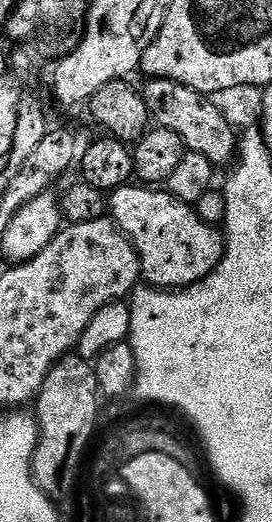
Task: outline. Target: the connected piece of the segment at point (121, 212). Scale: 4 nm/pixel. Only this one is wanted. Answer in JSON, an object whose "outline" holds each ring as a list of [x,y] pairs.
{"outline":[[[131,182],[109,193],[108,216],[134,243],[142,263],[142,280],[151,288],[191,288],[212,274],[226,253],[225,235],[215,225],[200,219],[191,205],[154,186]]]}

